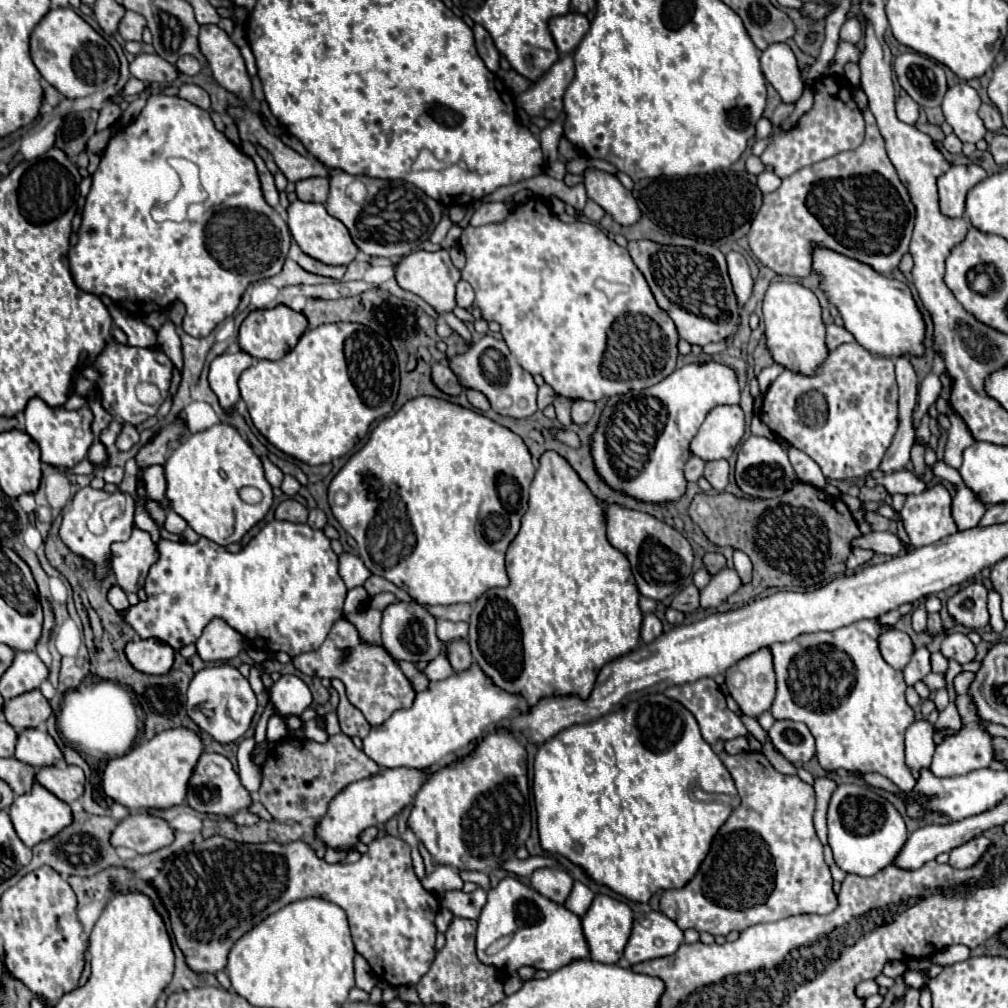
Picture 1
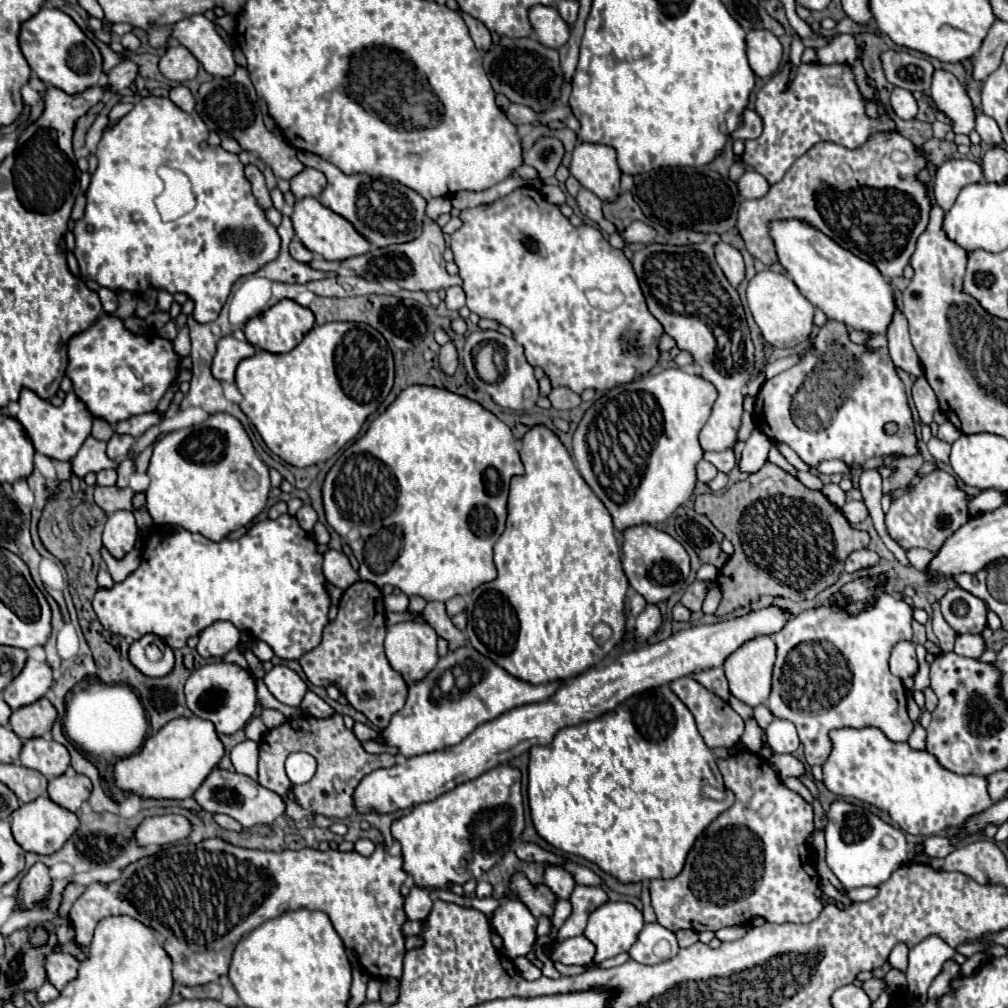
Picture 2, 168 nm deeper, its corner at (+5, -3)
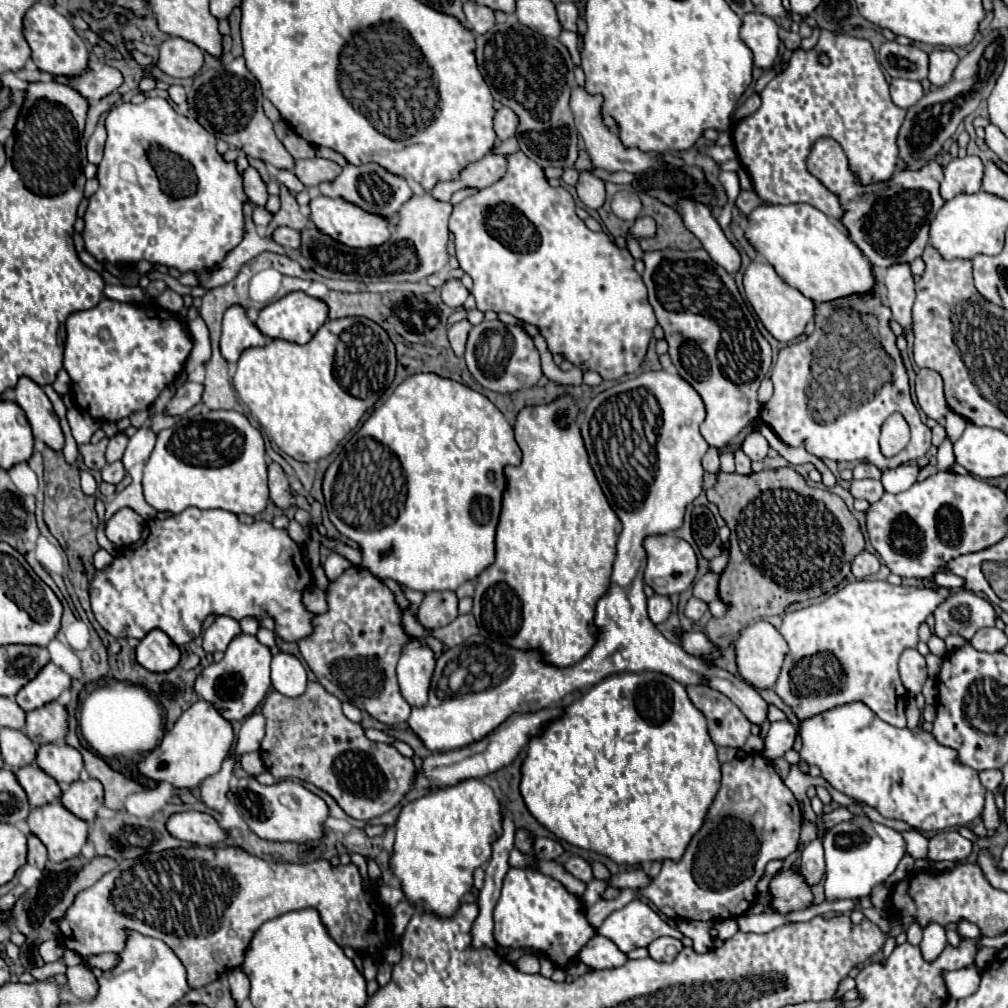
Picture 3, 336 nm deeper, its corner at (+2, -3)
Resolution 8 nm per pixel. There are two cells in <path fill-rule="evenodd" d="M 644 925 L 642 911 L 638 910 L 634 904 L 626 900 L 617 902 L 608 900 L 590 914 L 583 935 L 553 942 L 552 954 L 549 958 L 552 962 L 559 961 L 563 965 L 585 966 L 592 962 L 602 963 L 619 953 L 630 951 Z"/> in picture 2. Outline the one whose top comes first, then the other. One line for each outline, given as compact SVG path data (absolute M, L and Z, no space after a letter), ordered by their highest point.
M608 900L595 909L583 933L596 946L594 964L630 951L644 925L642 911L626 900Z
M578 935L561 942L553 942L551 959L563 965L585 966L593 962L596 946L586 937Z

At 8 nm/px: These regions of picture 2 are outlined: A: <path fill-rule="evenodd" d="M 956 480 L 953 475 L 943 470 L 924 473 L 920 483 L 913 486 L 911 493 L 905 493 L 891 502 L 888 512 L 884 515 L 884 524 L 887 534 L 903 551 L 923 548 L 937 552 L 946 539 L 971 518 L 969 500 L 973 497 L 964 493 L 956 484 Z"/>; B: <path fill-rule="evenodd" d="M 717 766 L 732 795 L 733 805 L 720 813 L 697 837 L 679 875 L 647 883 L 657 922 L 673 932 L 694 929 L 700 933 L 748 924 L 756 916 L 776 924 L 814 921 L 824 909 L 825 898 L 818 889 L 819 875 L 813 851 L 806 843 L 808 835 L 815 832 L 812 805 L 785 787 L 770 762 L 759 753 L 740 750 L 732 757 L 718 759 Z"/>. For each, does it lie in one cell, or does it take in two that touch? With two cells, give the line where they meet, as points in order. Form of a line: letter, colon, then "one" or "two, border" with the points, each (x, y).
A: one
B: one

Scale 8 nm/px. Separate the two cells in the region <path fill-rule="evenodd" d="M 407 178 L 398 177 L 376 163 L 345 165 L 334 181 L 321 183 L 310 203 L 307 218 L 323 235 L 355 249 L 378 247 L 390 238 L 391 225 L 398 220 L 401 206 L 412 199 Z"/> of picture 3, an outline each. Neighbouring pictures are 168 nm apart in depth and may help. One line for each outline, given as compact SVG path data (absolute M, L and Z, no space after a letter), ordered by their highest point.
M376 163L359 166L348 164L342 167L340 175L334 181L321 183L316 191L320 195L344 199L357 205L363 211L383 217L388 224L393 225L398 220L401 206L414 196L407 180L407 178L389 173Z
M315 193L306 207L308 210L311 209L311 215L307 213L307 218L314 224L317 230L323 233L323 235L337 240L338 243L347 245L347 247L355 249L378 247L390 238L391 225L388 224L387 220L379 215L363 211L357 205L344 201L344 199Z

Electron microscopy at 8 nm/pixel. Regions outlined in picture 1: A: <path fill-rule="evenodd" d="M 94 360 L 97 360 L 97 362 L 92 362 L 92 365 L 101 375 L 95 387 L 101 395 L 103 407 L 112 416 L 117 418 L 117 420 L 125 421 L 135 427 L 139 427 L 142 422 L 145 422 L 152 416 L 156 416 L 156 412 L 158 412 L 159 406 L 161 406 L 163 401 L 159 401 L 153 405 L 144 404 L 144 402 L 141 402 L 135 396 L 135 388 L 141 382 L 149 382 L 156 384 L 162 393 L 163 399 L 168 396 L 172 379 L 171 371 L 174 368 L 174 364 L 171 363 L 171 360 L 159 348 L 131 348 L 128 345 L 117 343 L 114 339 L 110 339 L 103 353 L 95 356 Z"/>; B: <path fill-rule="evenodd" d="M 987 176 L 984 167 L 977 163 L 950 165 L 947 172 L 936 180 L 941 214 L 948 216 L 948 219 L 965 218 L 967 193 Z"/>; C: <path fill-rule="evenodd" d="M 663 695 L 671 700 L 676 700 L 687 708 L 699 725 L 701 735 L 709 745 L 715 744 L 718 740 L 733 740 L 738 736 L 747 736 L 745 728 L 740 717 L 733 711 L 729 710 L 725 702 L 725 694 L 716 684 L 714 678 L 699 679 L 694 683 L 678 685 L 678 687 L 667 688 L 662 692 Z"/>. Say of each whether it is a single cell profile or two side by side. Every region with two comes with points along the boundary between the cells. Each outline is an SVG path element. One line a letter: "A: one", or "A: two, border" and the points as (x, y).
A: one
B: one
C: one

